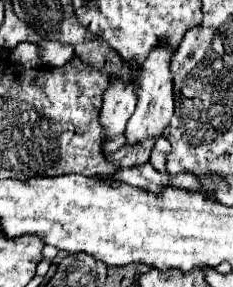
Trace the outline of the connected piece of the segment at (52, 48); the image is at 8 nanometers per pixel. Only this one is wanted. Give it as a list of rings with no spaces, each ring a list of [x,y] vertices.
[[[40,41],[38,51],[44,65],[56,65],[56,67],[66,65],[74,57],[74,51],[70,45],[62,45],[56,41]]]

